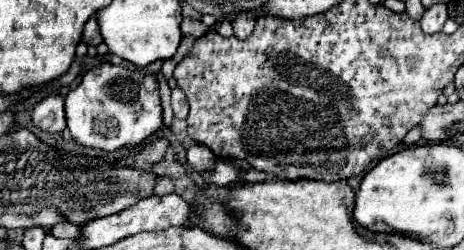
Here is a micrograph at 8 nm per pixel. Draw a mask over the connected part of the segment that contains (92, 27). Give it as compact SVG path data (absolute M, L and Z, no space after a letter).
M90 17L86 27L84 27L84 35L82 35L82 41L88 43L88 45L94 45L98 47L102 43L102 35L100 35L100 29L98 29L98 21L96 17Z

